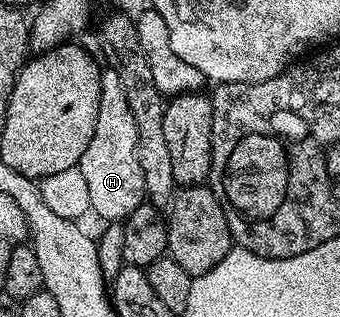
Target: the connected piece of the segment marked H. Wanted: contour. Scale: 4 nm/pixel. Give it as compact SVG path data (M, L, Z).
M117 68L102 69L100 87L100 115L96 115L96 131L92 131L92 143L78 161L76 168L88 183L90 213L103 217L103 222L118 223L136 207L143 204L146 193L144 162L136 159L136 119L128 107L126 93L122 89L122 74Z

